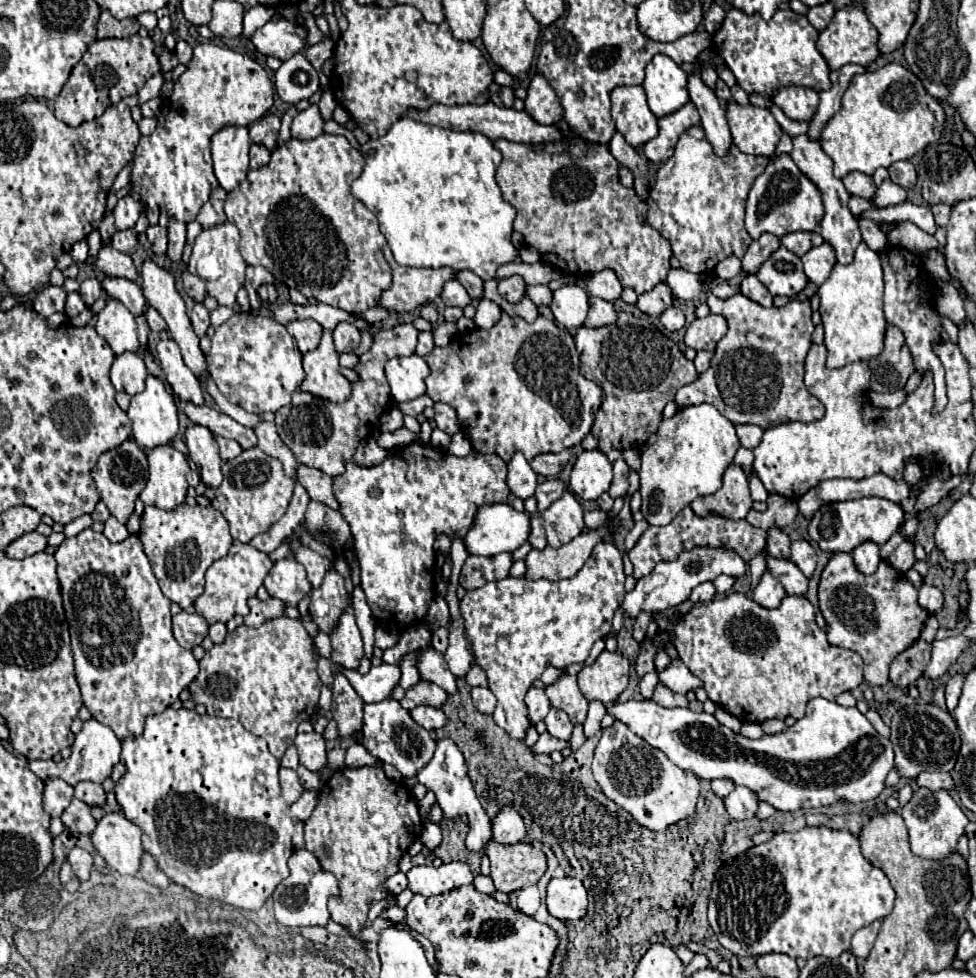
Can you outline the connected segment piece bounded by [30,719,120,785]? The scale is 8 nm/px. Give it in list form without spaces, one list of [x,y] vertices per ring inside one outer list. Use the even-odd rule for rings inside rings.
[[[96,719],[84,721],[82,731],[76,735],[72,755],[68,759],[62,759],[60,763],[50,763],[50,761],[30,761],[30,769],[40,777],[60,777],[70,785],[76,785],[80,781],[94,781],[102,783],[106,777],[110,777],[112,767],[120,761],[120,739],[114,735],[114,731],[108,725],[98,723]]]

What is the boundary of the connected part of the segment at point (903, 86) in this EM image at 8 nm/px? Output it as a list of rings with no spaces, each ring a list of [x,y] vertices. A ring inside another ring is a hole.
[[[888,63],[852,77],[840,111],[828,119],[820,133],[820,145],[834,161],[834,175],[838,179],[844,179],[852,171],[872,177],[878,167],[890,167],[920,153],[940,137],[942,129],[942,105],[926,93],[922,81],[912,71],[898,63]]]

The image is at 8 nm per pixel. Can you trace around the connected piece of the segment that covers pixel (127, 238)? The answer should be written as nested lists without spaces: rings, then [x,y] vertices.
[[[142,215],[140,217],[140,221],[144,221],[144,223],[140,223],[140,227],[134,227],[134,229],[124,229],[124,231],[116,231],[114,233],[114,237],[112,237],[112,247],[116,249],[116,251],[122,251],[122,253],[132,253],[134,251],[134,247],[136,247],[136,233],[138,231],[146,231],[146,227],[148,227],[148,219]]]

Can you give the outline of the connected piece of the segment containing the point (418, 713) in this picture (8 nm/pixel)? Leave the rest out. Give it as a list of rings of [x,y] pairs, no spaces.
[[[418,705],[418,707],[410,709],[410,717],[424,729],[440,729],[446,725],[446,715],[428,705]]]

